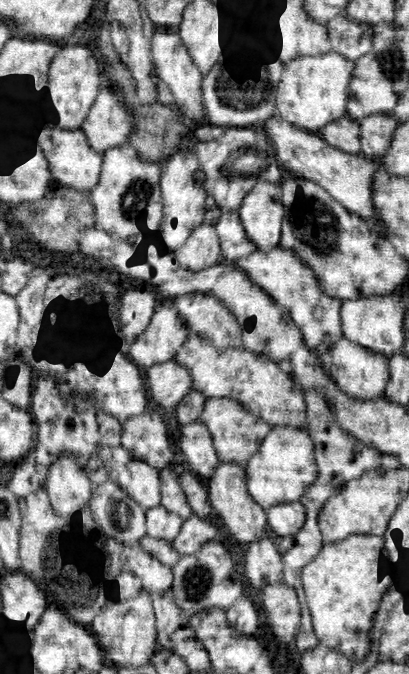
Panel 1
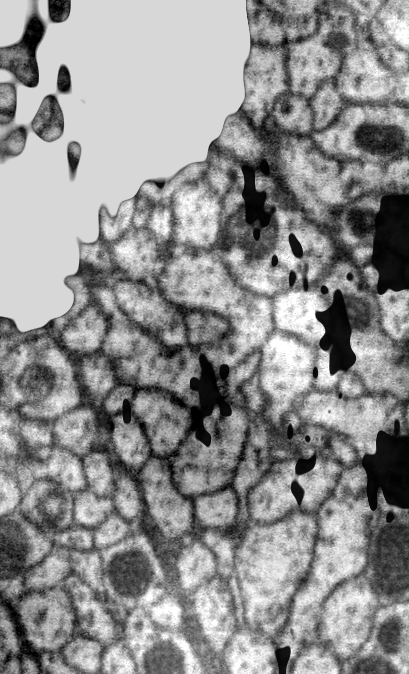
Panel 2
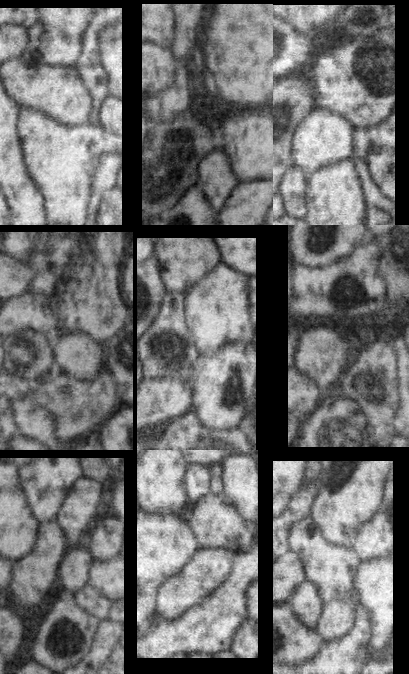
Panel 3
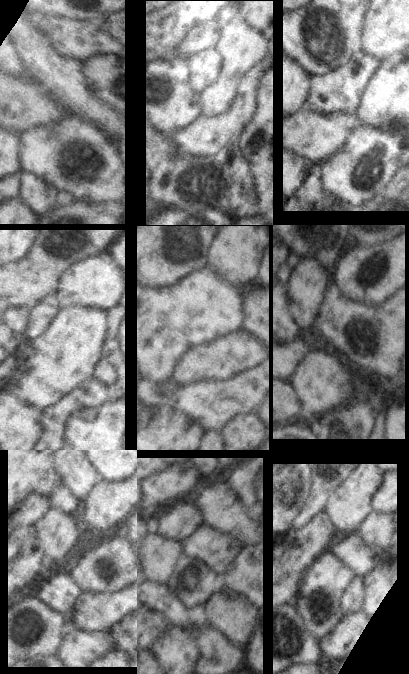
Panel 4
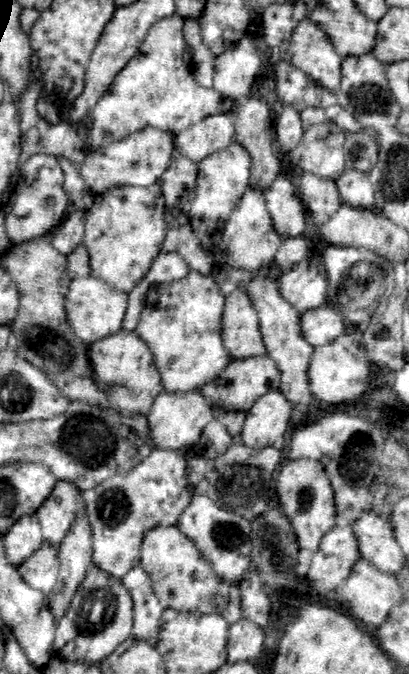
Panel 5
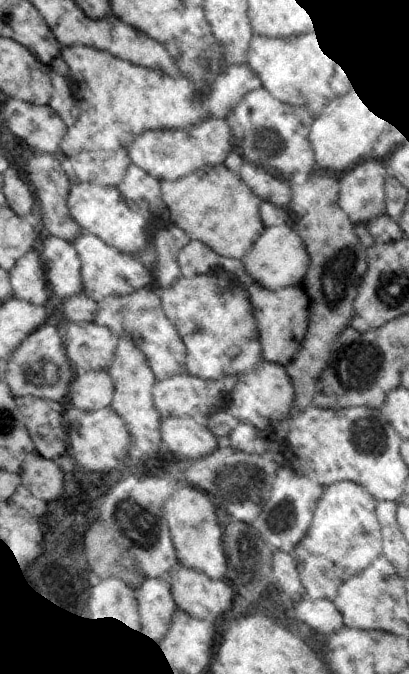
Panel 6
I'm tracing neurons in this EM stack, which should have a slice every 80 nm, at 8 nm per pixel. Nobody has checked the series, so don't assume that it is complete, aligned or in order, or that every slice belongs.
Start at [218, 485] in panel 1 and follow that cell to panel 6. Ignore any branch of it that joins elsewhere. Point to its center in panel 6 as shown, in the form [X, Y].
[52, 185]

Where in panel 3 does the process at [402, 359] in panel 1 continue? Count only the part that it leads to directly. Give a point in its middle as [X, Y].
[293, 182]

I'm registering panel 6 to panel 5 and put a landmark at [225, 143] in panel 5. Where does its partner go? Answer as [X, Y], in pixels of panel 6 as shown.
[86, 181]

